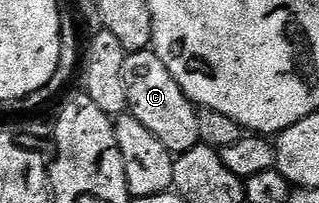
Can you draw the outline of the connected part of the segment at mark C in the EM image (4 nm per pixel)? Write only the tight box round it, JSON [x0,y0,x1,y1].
[123,49,201,156]

